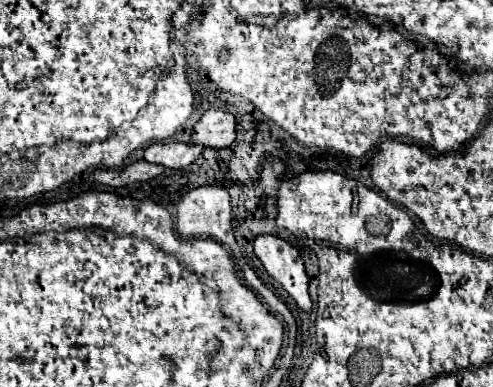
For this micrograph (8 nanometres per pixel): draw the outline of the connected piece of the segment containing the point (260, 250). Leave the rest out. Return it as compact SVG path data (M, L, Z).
M262 234L254 240L254 254L266 272L278 280L284 290L296 300L296 304L304 312L310 312L312 300L308 294L308 276L304 272L304 262L298 250L278 236Z

